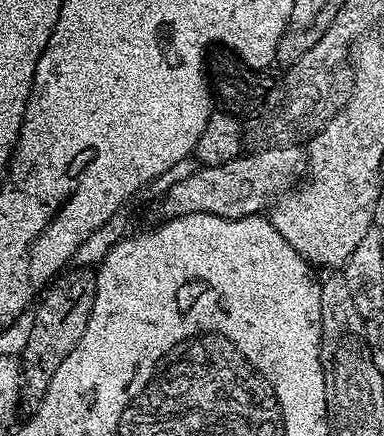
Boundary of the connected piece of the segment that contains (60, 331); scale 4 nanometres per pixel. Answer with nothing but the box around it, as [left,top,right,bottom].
[20,269,96,413]

